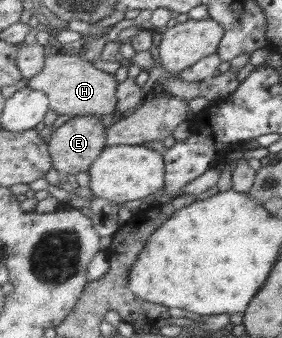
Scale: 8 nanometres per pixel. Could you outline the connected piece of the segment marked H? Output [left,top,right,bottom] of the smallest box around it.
[28,51,119,116]

